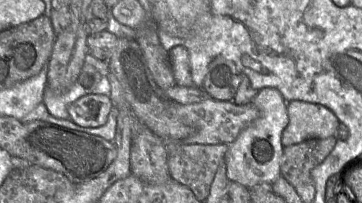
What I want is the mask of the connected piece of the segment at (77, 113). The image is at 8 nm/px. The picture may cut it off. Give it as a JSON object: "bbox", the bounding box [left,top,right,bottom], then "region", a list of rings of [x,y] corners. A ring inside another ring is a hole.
{"bbox":[68,93,114,127],"region":[[[106,93],[87,94],[68,105],[69,119],[83,127],[98,127],[106,123],[114,104]]]}

